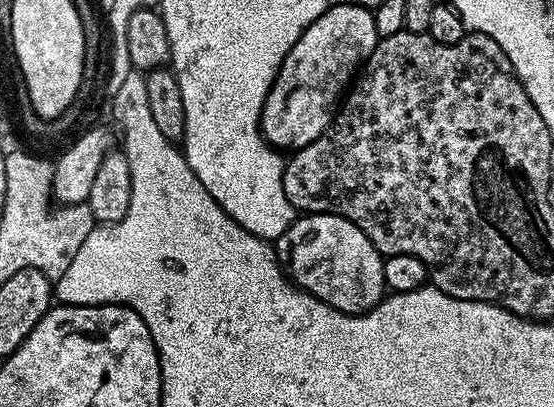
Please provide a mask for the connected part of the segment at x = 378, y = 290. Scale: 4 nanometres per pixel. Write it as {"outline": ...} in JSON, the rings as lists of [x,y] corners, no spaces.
{"outline":[[[337,213],[297,218],[274,242],[277,258],[286,263],[287,276],[296,285],[343,313],[367,313],[385,300],[384,257],[358,226]]]}

